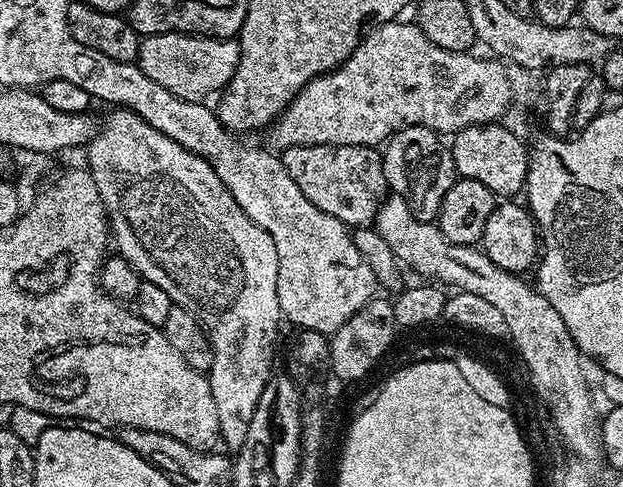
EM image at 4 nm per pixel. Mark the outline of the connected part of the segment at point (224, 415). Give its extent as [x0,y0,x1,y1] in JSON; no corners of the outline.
[86,109,281,453]

